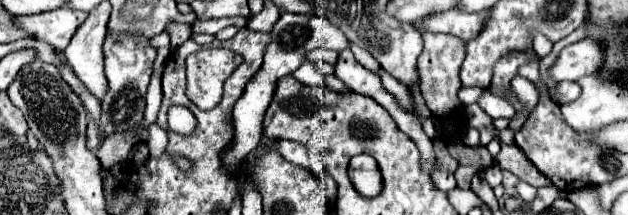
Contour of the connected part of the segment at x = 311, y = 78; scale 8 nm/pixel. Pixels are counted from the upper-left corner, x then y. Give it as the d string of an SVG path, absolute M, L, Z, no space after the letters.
M302 62L298 70L294 70L292 74L298 82L302 84L308 84L308 86L324 86L324 78L322 74L318 72L318 68L312 64L312 62Z

